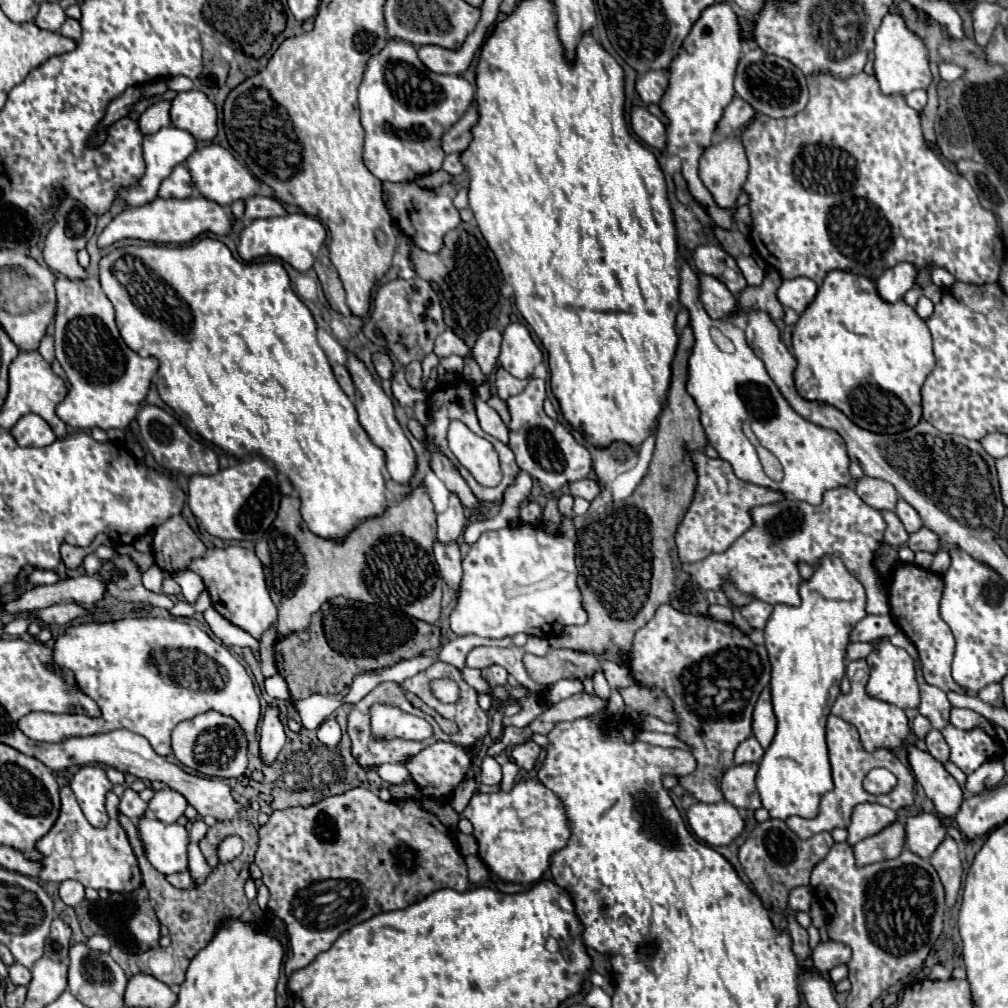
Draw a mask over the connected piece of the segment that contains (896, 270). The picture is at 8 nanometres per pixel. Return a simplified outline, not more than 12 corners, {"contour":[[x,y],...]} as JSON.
{"contour":[[902,261],[876,279],[880,297],[902,299],[916,285],[916,265]]}

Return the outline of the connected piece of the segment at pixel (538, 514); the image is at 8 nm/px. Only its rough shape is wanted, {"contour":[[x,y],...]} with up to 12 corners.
{"contour":[[536,501],[522,507],[522,523],[540,523],[542,509]]}

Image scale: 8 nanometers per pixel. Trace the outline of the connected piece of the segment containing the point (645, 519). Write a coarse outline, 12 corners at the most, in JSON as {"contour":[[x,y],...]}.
{"contour":[[680,333],[654,457],[576,533],[584,627],[552,647],[628,651],[662,603],[708,615],[674,533],[706,445]]}

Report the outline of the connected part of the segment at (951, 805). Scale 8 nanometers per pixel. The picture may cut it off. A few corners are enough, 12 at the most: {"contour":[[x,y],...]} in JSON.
{"contour":[[906,745],[916,781],[936,811],[954,817],[956,779],[928,751]]}

